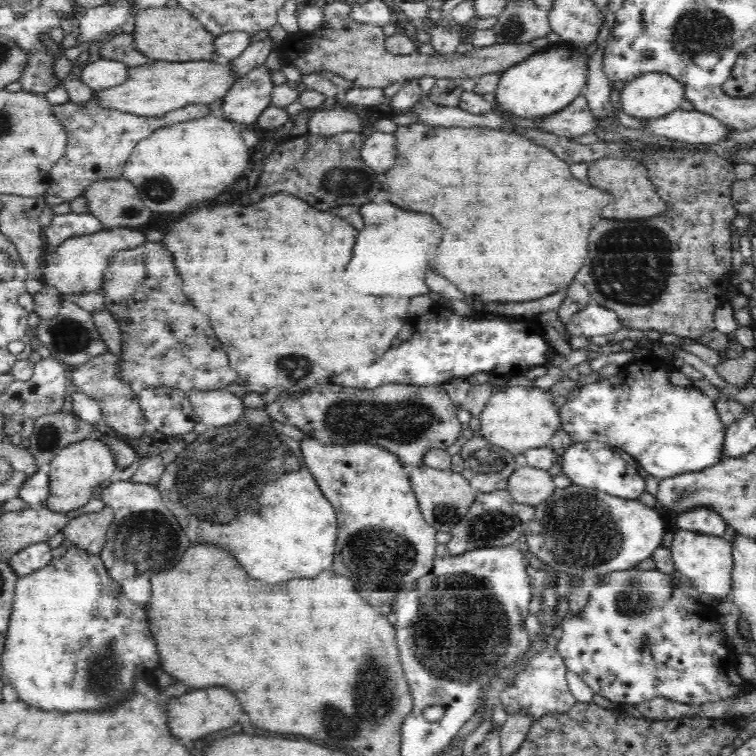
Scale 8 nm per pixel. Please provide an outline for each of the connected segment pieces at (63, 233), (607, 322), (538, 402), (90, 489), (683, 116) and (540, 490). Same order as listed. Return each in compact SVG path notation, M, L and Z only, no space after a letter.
M70 211L54 215L50 224L43 228L43 238L46 246L53 249L70 237L94 234L104 228L105 225L93 213L76 214Z
M594 302L574 313L565 324L571 336L602 336L622 330L622 323L614 311L604 308Z
M511 386L500 391L494 390L479 416L482 438L515 456L528 449L549 445L552 436L562 427L560 411L553 402L554 398L549 389L535 386Z
M84 439L61 448L49 465L50 488L43 506L55 513L67 513L84 506L98 488L103 488L108 483L110 476L117 469L116 459L110 447L98 439Z
M678 108L670 111L669 115L661 116L661 119L642 119L642 124L646 134L697 145L716 144L726 140L730 132L739 131L735 126L728 126L717 117L696 109Z
M528 465L518 468L507 478L507 491L515 503L535 506L550 498L556 488L547 470Z

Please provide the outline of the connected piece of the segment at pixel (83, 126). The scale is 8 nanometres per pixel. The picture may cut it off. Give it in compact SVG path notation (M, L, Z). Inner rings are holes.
M93 96L83 105L68 101L52 105L51 109L66 132L67 146L64 157L51 169L50 185L44 194L44 201L48 206L72 203L84 196L88 186L99 178L122 177L124 164L136 144L156 130L210 114L208 104L188 104L184 108L166 112L164 116L138 116L97 106Z

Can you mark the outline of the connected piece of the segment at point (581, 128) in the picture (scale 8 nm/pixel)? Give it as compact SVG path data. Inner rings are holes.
M582 94L564 110L558 111L554 116L548 116L548 119L534 120L534 123L540 131L570 140L575 140L582 135L594 134L598 127L587 98Z

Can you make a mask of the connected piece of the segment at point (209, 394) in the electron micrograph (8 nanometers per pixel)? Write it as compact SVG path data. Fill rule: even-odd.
M226 389L209 391L188 391L188 400L199 422L219 427L236 423L244 414L243 400Z

